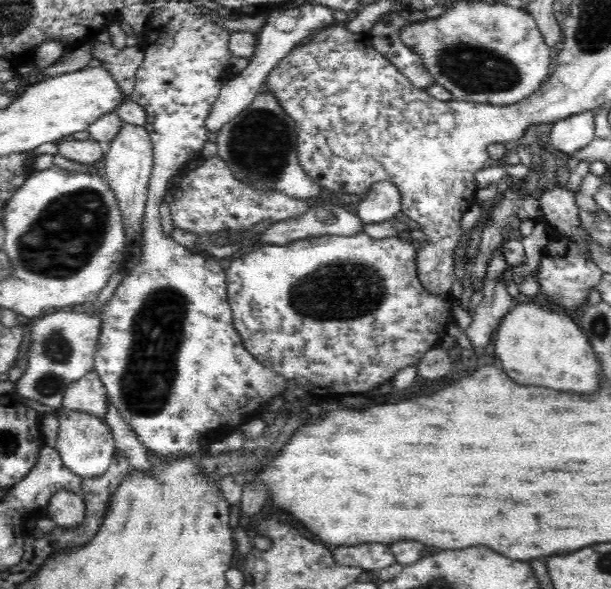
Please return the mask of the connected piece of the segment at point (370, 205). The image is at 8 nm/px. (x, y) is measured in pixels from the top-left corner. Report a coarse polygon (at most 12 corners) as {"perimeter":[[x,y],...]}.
{"perimeter":[[393,182],[372,184],[360,201],[362,224],[382,222],[400,211]]}

